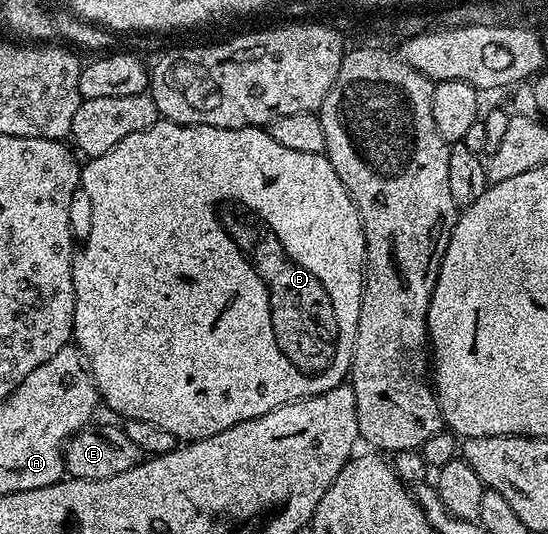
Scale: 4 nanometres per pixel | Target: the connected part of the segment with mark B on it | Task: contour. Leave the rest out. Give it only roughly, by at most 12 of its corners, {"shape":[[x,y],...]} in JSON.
{"shape":[[160,118],[80,168],[73,343],[179,442],[347,379],[321,152]]}

